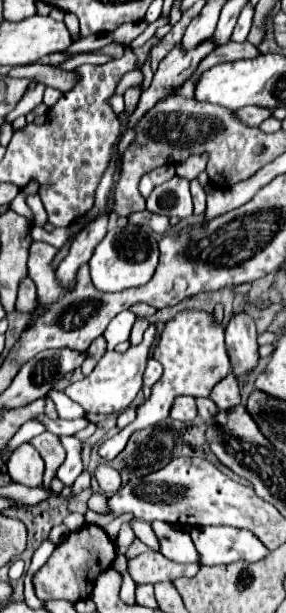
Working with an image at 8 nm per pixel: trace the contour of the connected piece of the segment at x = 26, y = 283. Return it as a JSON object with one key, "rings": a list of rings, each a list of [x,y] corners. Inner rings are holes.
{"rings":[[[25,276],[19,282],[19,294],[17,294],[17,310],[19,312],[33,312],[37,306],[37,292],[35,284],[29,276]]]}

